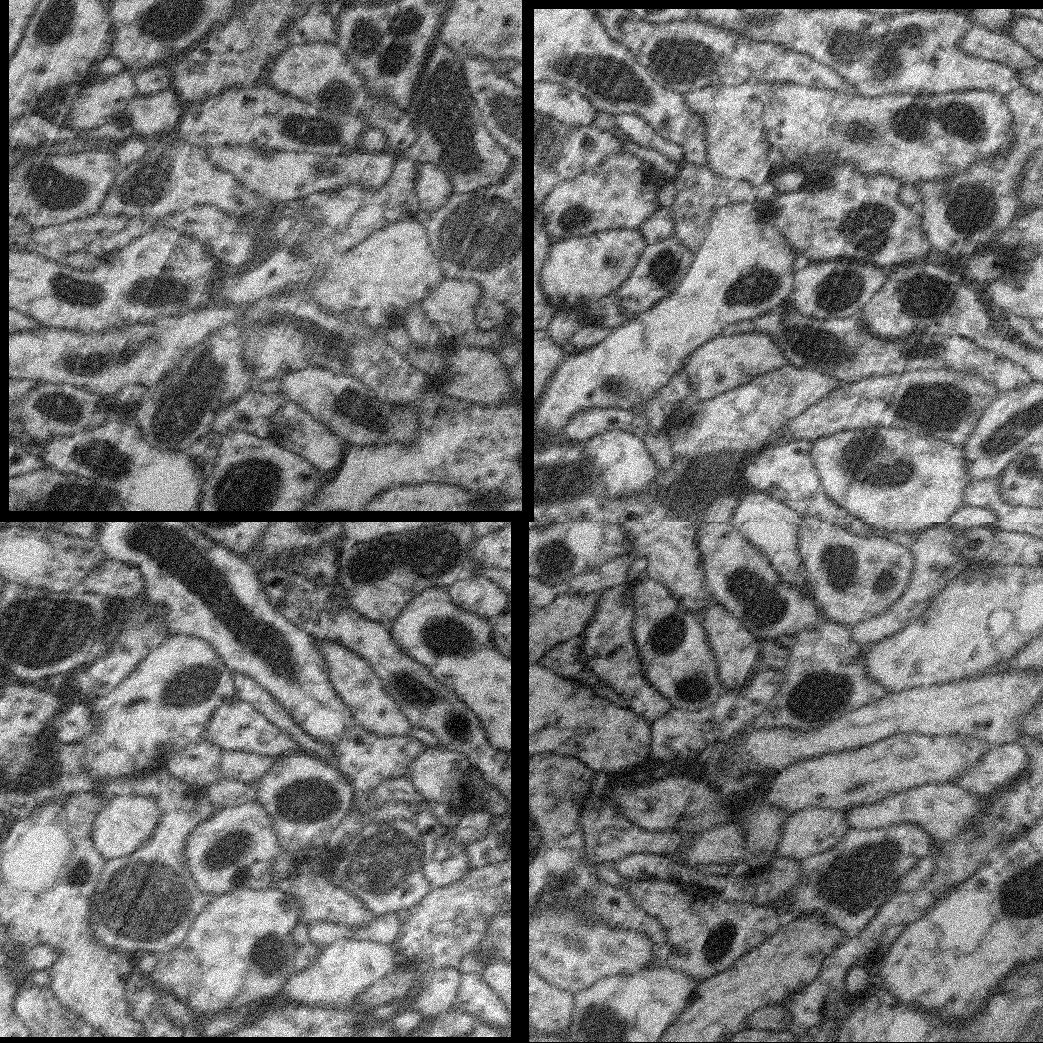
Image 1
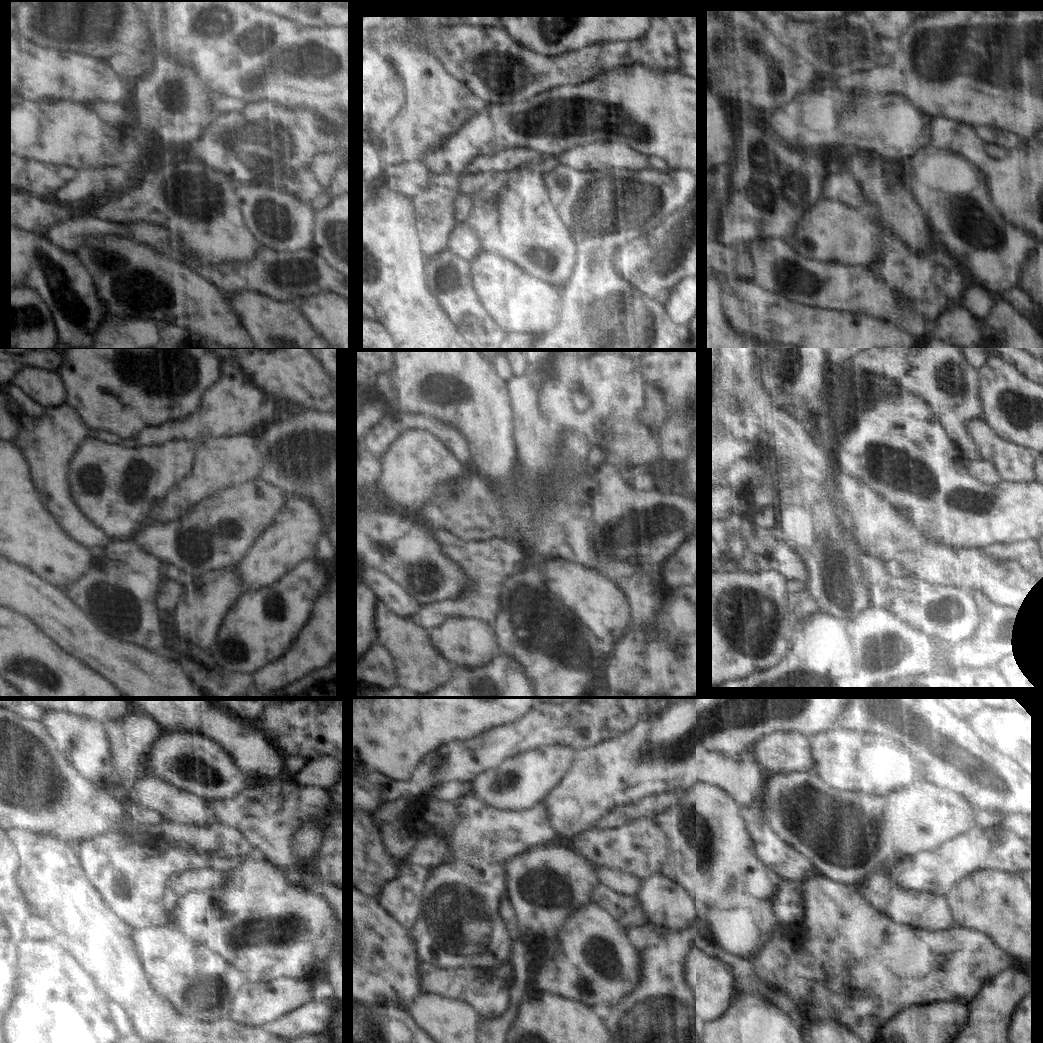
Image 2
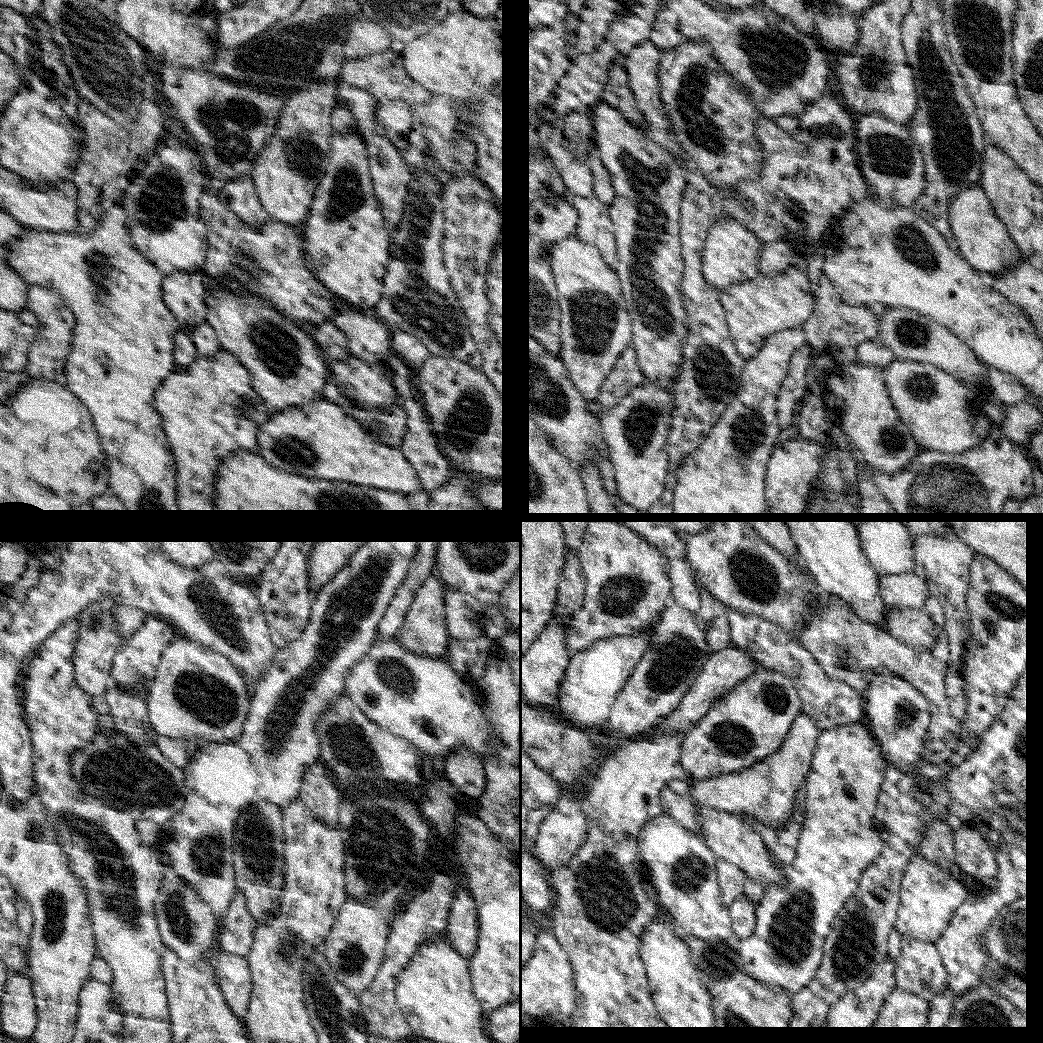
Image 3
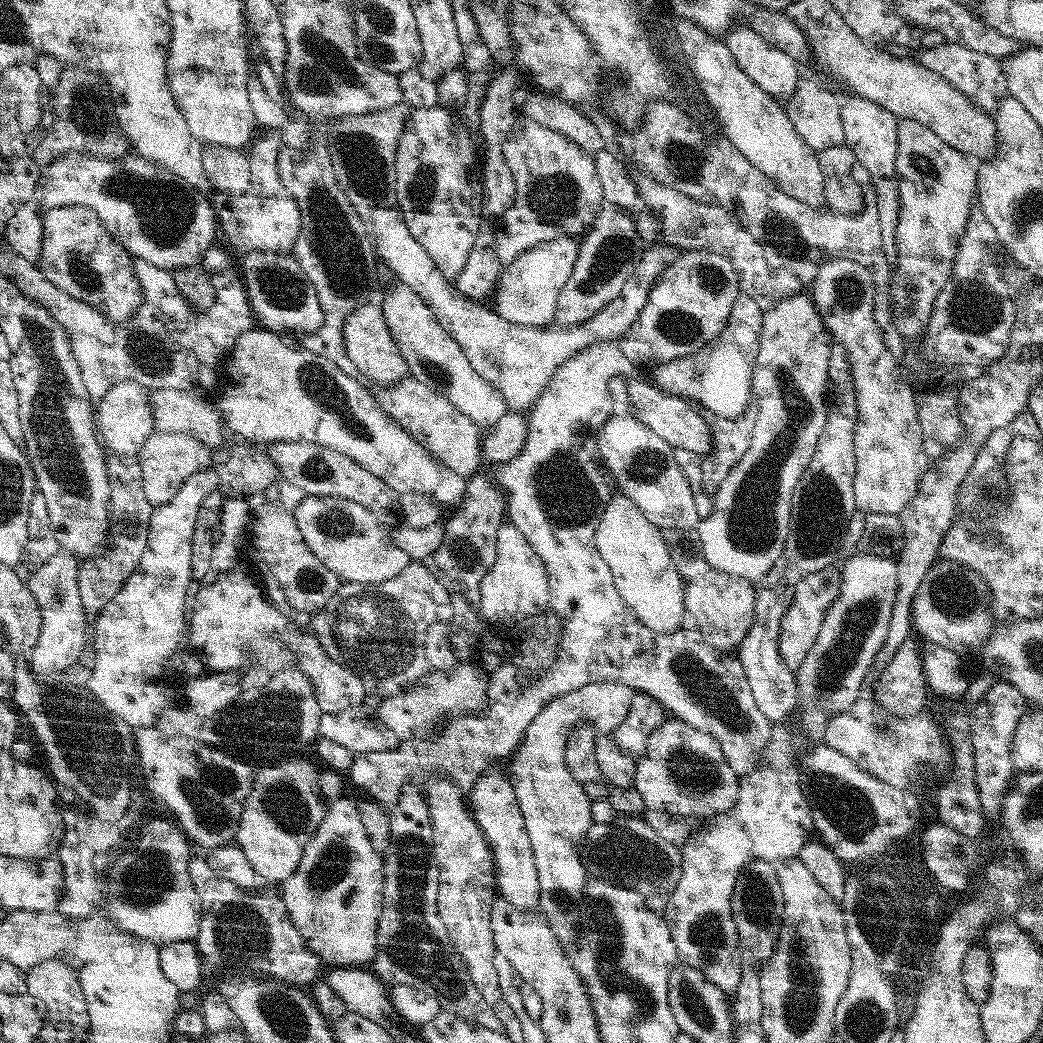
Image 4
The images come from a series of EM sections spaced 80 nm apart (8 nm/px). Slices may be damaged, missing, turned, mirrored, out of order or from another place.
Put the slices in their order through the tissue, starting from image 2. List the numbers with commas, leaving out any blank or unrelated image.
2, 1, 3, 4

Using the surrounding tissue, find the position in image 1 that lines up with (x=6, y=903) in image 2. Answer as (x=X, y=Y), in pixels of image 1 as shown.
(x=818, y=1008)

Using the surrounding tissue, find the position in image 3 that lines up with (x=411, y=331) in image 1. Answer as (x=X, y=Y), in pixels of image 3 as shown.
(x=10, y=580)

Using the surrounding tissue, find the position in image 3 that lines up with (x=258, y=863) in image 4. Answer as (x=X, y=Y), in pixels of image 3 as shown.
(x=264, y=199)

